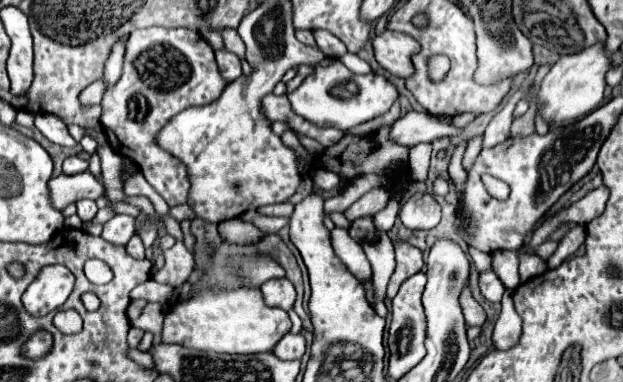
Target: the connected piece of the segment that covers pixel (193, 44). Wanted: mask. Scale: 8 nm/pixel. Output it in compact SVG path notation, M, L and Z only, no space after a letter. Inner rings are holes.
M144 28L128 36L122 76L116 86L104 92L100 124L114 152L138 164L148 184L168 200L168 206L188 202L188 170L170 152L158 148L154 136L184 108L214 102L224 86L214 52L200 34L186 28Z

